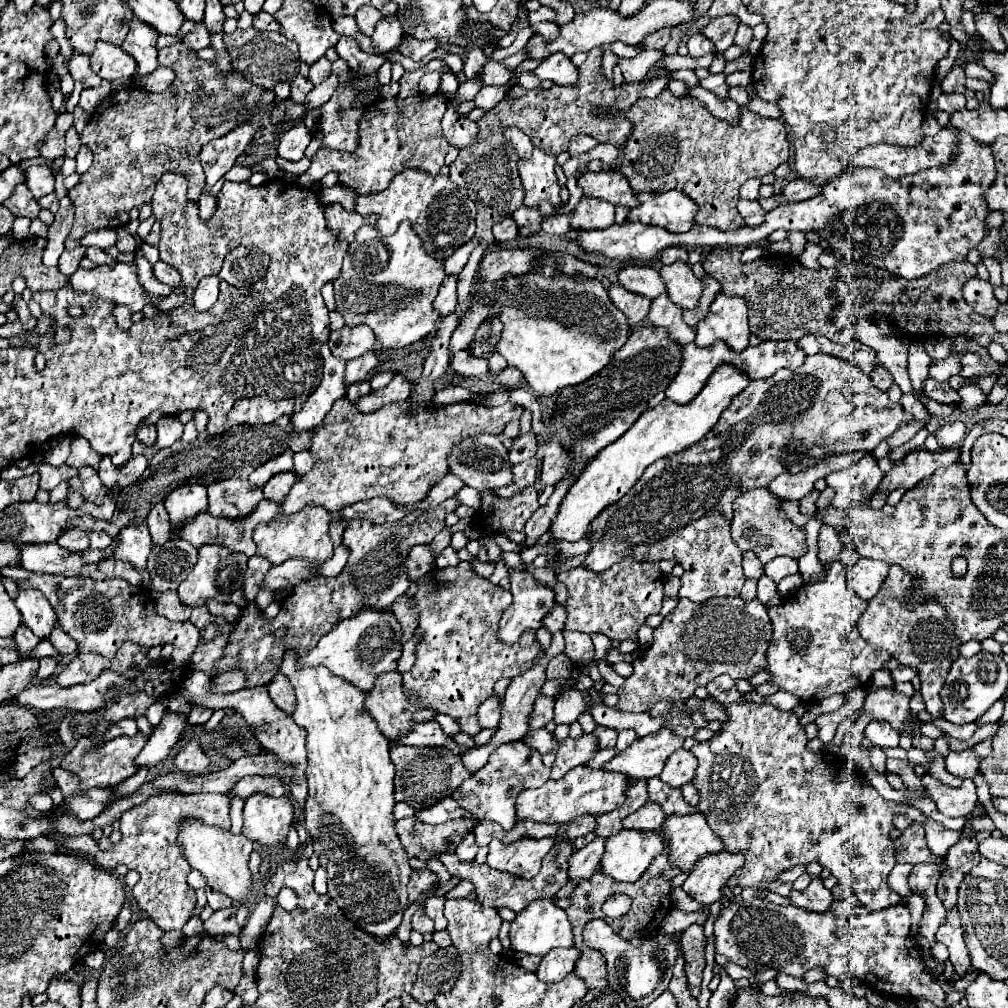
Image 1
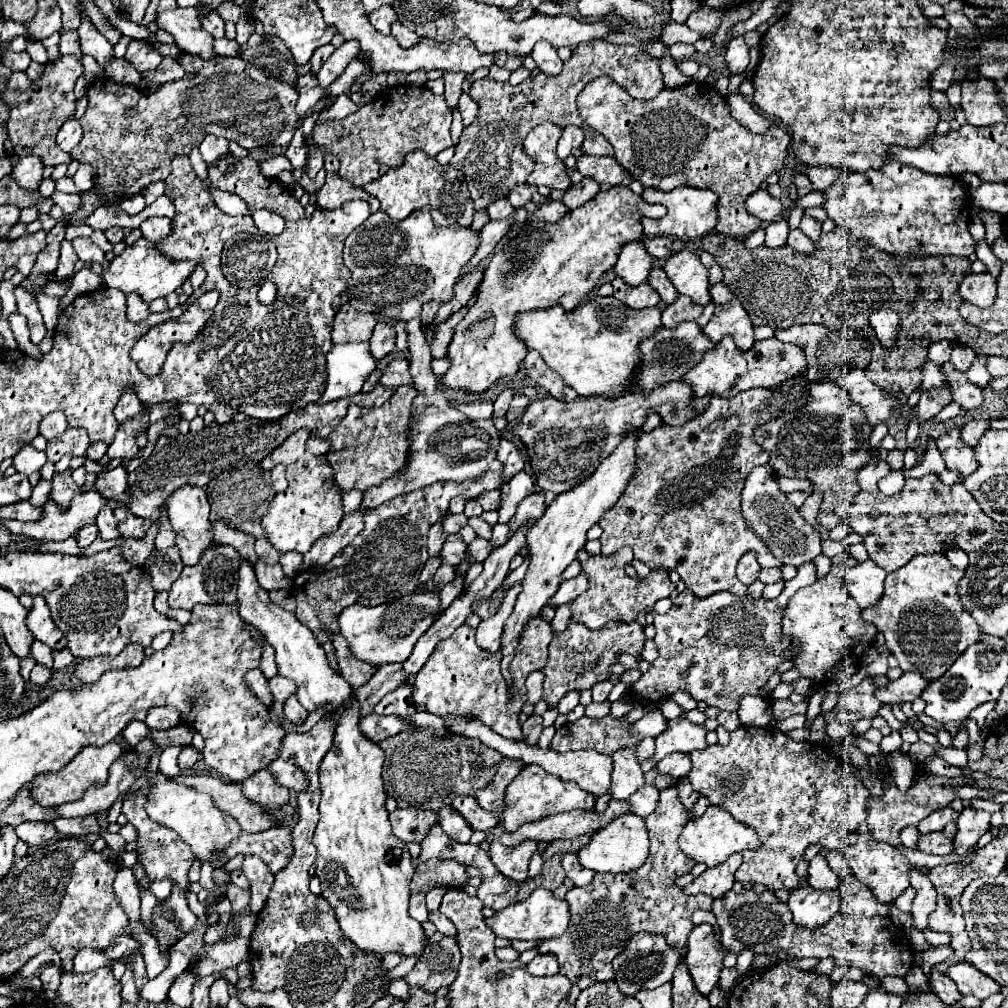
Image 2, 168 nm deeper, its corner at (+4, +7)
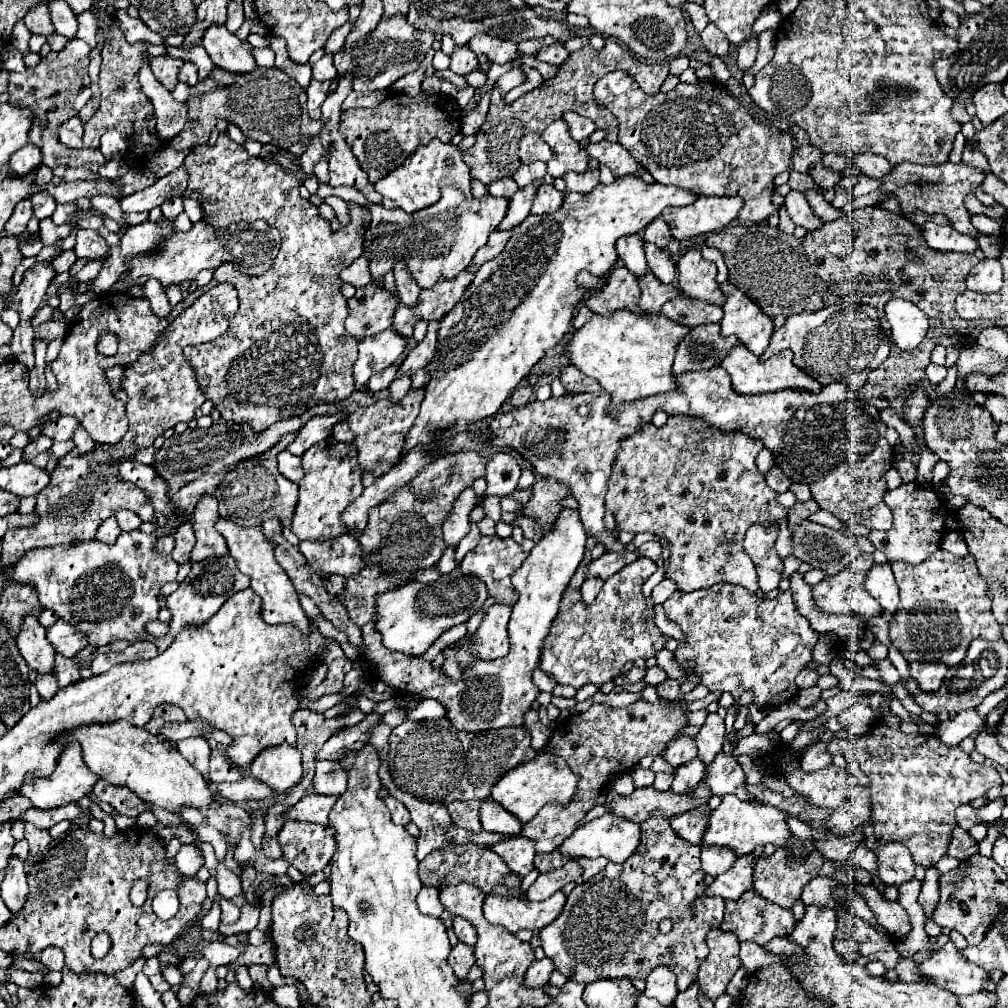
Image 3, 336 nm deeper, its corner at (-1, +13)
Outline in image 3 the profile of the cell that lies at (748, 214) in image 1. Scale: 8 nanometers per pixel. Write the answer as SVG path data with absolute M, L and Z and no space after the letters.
M790 191L784 197L784 207L786 207L790 219L796 225L804 227L806 231L814 231L814 229L820 229L824 225L824 221L812 211L812 207L808 205L806 197L800 191Z

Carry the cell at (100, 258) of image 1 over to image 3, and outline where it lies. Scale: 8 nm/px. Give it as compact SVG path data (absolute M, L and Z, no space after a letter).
M78 231L74 253L82 259L98 259L108 251L106 241L96 231Z

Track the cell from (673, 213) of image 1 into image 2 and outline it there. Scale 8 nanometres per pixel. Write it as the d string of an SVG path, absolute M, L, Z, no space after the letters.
M679 187L669 193L663 193L659 189L645 189L643 199L647 203L661 203L667 207L667 215L661 219L643 217L641 225L643 225L645 237L671 235L671 237L679 237L679 239L693 239L693 237L711 233L717 223L717 209L715 209L717 195L713 191L703 191L703 189L695 189L695 187Z

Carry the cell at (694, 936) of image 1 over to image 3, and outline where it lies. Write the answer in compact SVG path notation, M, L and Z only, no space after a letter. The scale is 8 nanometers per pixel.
M712 929L706 937L706 943L710 947L710 953L700 965L696 983L708 999L716 1001L726 991L726 985L730 983L734 973L742 967L742 961L738 957L740 941L732 933Z

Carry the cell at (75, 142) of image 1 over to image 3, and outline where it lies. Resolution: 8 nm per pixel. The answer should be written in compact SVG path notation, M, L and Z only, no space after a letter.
M72 117L60 127L60 141L70 149L80 149L82 133L84 133L84 123L78 117Z

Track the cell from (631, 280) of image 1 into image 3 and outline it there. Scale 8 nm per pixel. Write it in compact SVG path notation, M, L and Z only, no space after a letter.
M626 235L620 237L616 243L616 253L624 267L632 271L634 277L640 277L646 273L646 257L644 257L644 247L642 247L642 237L640 235Z

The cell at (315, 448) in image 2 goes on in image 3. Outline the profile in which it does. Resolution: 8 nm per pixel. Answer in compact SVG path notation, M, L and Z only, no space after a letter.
M340 421L340 423L334 427L332 437L334 437L336 441L342 441L342 443L352 443L352 441L354 441L354 435L352 435L352 431L350 431L350 427L348 427L346 421Z

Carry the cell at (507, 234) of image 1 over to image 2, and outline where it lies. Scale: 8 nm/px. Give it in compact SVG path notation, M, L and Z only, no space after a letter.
M501 197L501 199L493 201L493 203L487 207L487 213L489 213L491 221L505 221L505 219L509 219L509 215L513 213L513 207L511 207L511 203L507 201L507 197Z

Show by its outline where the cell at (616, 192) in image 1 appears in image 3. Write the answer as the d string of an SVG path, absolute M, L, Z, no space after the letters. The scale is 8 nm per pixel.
M600 141L600 143L590 143L586 145L586 151L592 159L598 159L602 165L608 165L616 177L624 175L636 175L644 183L652 183L652 175L632 159L632 155L620 145L612 141Z

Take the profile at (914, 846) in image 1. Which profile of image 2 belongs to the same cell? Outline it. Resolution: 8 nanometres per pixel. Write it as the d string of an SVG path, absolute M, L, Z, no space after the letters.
M939 831L923 833L923 835L919 835L917 851L931 853L931 855L947 855L947 853L953 853L953 843Z

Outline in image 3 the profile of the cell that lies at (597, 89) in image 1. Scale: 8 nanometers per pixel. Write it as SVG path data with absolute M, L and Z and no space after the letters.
M608 39L602 51L596 51L592 47L580 49L572 53L566 63L560 67L558 75L550 81L544 81L538 89L532 89L530 93L518 97L512 105L506 105L504 99L500 97L500 91L494 87L492 89L492 99L490 99L490 111L486 115L484 125L476 133L476 145L462 153L464 161L472 169L472 177L476 177L482 183L490 183L502 177L512 177L514 171L520 165L526 165L530 161L548 161L552 155L538 155L538 139L552 121L560 119L564 111L578 111L584 117L590 117L594 123L602 121L604 131L608 133L608 141L616 141L618 127L616 127L616 117L608 111L604 111L596 101L594 101L594 85L598 79L604 77L604 73L622 69L626 71L644 93L654 95L660 92L660 88L668 77L668 65L666 63L644 63L642 59L634 57L624 45L618 41Z

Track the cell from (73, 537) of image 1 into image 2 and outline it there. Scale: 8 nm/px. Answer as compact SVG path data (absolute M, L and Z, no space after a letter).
M87 525L87 527L81 527L81 529L77 531L77 535L75 535L75 541L77 541L77 545L79 545L81 549L89 547L95 539L97 539L97 525Z

